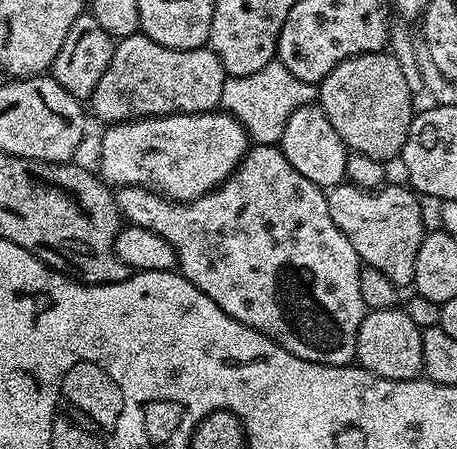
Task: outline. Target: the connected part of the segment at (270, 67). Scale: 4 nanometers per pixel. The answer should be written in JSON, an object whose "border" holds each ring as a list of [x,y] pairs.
{"border":[[[273,62],[262,66],[258,74],[228,76],[222,86],[220,108],[247,130],[251,141],[256,144],[279,145],[282,130],[286,130],[286,122],[290,122],[290,114],[313,103],[317,96],[317,85],[302,82],[302,78],[294,78],[294,74],[290,74],[284,64]]]}

